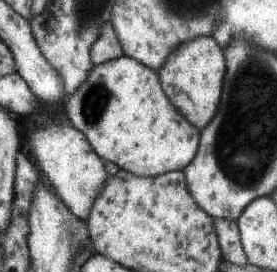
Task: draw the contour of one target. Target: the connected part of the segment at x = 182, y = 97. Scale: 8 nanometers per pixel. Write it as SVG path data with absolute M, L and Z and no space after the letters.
M210 36L182 40L178 46L174 46L174 50L170 50L170 54L166 54L162 66L158 68L162 92L166 94L170 104L198 130L202 130L206 122L210 122L218 106L224 76L226 76L224 50L220 50Z

